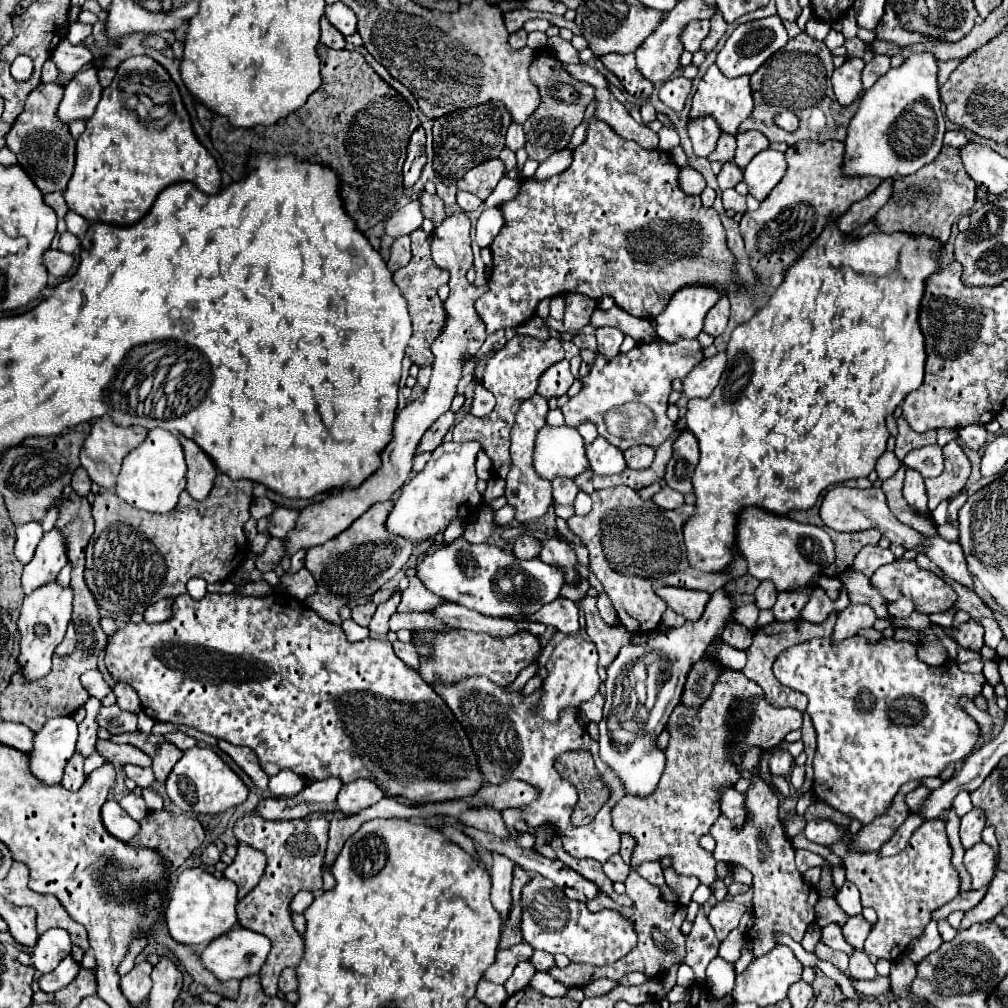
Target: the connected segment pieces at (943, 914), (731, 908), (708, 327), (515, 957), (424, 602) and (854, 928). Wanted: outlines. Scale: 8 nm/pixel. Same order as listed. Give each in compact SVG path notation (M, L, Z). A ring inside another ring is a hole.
M986 890L962 892L962 894L958 894L954 900L950 900L948 904L940 906L938 910L934 910L934 912L932 912L932 920L948 918L948 914L950 914L950 912L954 912L954 910L962 910L962 912L966 912L966 910L974 908L974 906L976 906L976 904L978 904L978 902L984 898L984 894L986 894Z
M726 898L722 902L718 902L712 910L710 910L710 924L718 936L718 940L724 940L726 934L730 934L730 930L738 928L738 920L744 914L744 906L736 904L734 900Z
M722 296L708 312L708 318L704 320L704 332L708 332L710 336L720 336L728 324L728 316L730 316L730 302L728 296Z
M520 942L504 952L498 952L494 964L484 972L484 980L494 982L494 984L504 984L512 976L514 966L520 960L530 960L532 952L534 952L534 948L528 942Z
M416 576L410 578L410 586L402 592L402 602L398 604L398 612L424 612L432 606L438 606L442 598L436 598L430 590L424 588L422 582L418 582Z
M858 914L858 916L852 916L852 918L844 924L842 932L844 932L844 938L846 938L846 942L848 942L850 946L854 946L856 950L862 950L862 948L864 948L864 940L866 940L870 928L872 928L870 922L866 922L862 914Z

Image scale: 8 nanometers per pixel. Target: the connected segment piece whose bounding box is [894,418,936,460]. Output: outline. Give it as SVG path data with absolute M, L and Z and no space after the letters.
M898 418L898 436L896 436L896 450L894 454L904 460L904 456L914 450L914 448L922 448L928 444L936 444L936 430L928 430L924 434L916 434L908 422L904 418Z

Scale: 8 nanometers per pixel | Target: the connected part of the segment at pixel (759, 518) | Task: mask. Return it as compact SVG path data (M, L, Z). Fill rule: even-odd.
M758 506L740 510L736 524L736 548L748 562L748 574L758 580L772 580L776 590L794 590L816 582L824 566L832 564L834 546L828 534L812 524L800 524Z

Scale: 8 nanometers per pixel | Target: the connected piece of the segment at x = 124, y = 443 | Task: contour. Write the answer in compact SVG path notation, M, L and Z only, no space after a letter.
M100 418L92 424L92 430L82 446L80 452L80 464L86 468L86 472L90 474L92 482L100 484L102 488L112 488L116 484L116 478L120 474L122 468L122 460L124 456L128 456L136 446L140 446L146 440L146 430L140 426L130 426L130 428L122 428L116 426L110 418Z

